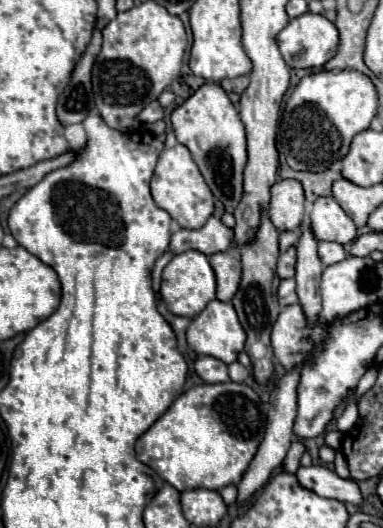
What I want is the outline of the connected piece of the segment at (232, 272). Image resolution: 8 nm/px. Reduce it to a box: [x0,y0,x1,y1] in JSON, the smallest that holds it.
[210,252,242,302]

